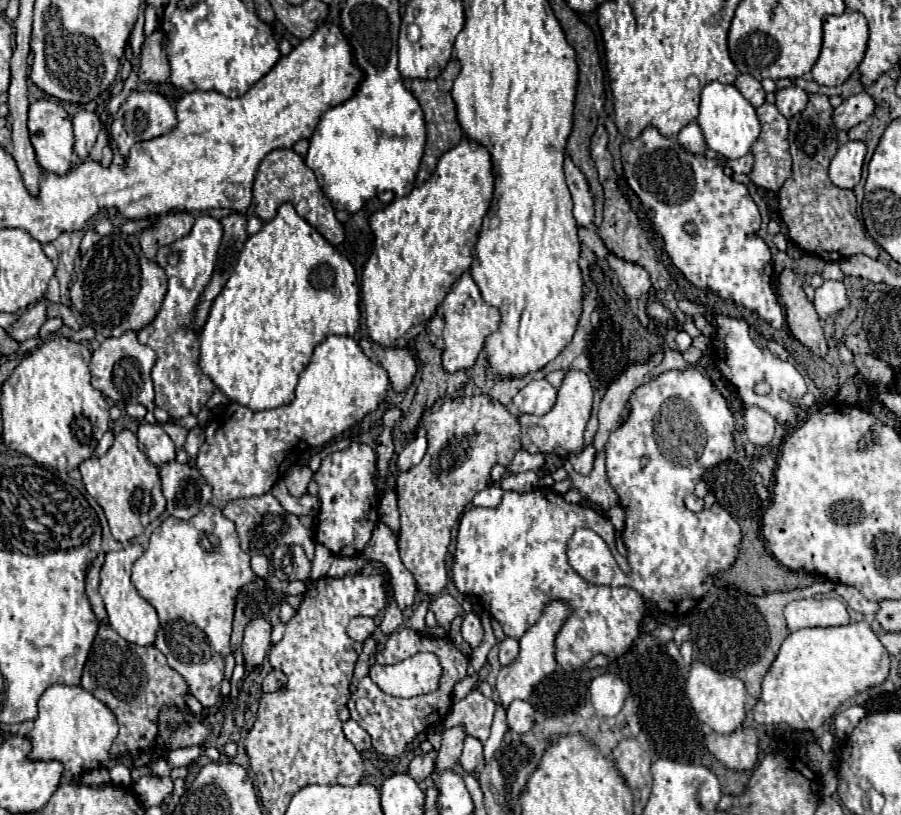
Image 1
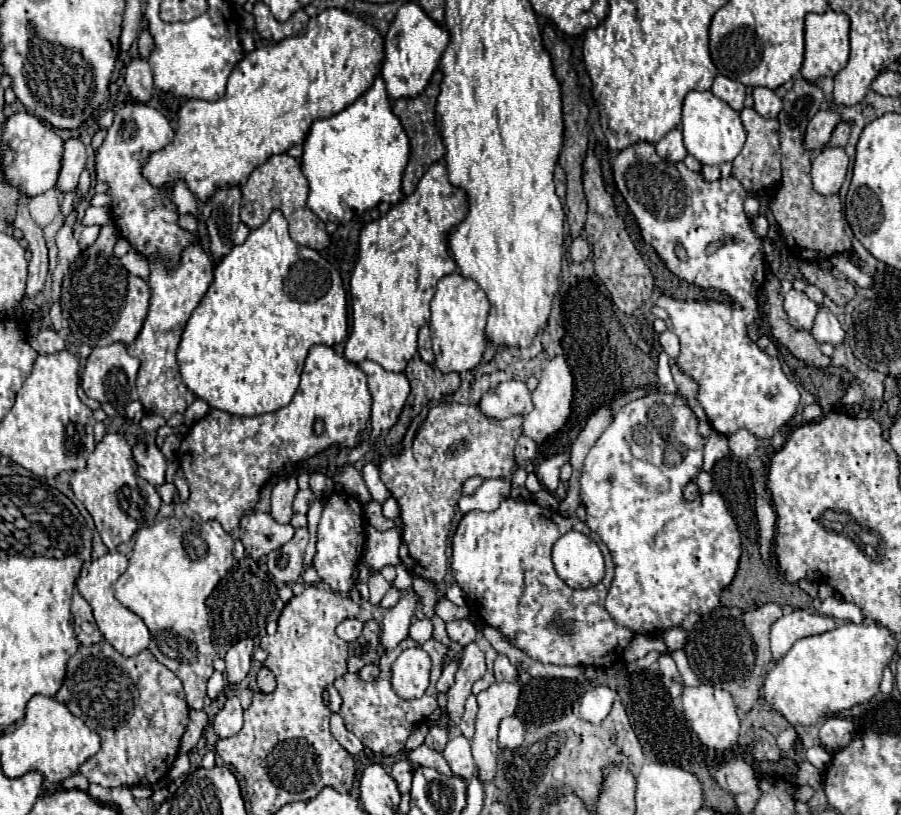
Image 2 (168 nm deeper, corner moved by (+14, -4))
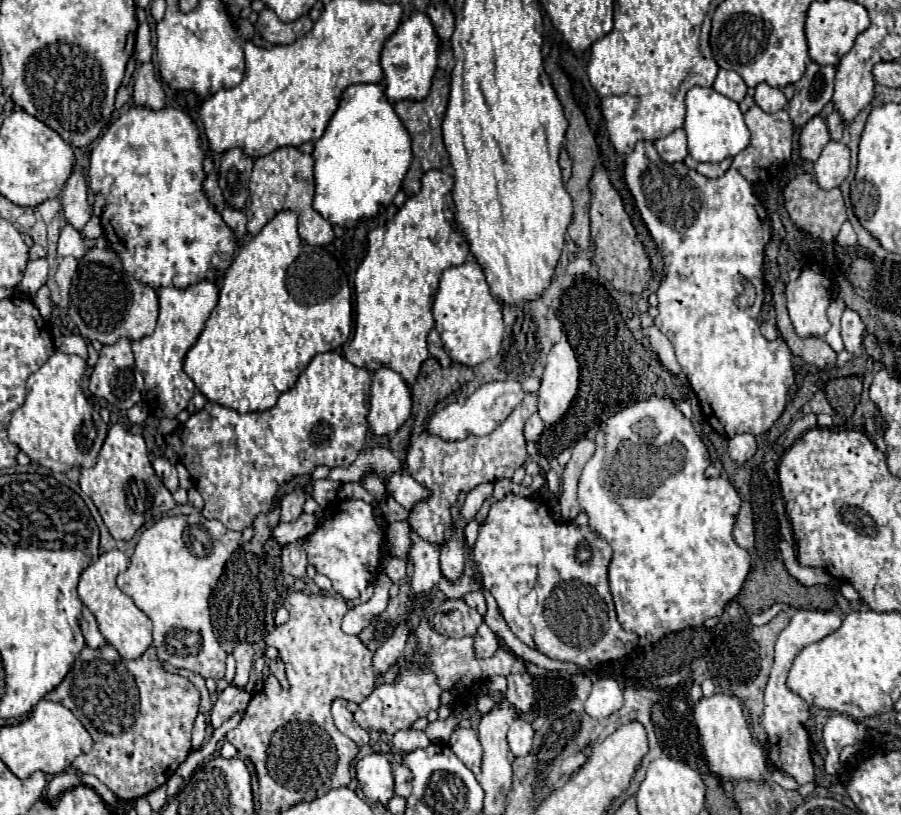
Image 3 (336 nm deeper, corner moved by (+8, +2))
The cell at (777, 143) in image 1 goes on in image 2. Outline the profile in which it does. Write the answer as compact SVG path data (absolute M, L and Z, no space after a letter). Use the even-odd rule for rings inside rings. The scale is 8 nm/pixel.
M744 108L740 112L742 124L748 132L746 144L740 150L740 154L734 158L734 168L732 168L732 176L740 180L740 184L744 186L744 190L748 192L760 192L766 188L774 188L780 184L780 142L778 142L778 120L768 120L762 118L754 108Z

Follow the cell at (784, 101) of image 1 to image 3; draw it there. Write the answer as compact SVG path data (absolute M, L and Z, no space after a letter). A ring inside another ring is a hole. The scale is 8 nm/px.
M758 84L756 86L754 102L756 102L756 106L760 106L764 112L770 112L770 114L786 108L786 104L788 104L784 92L780 88L772 88L768 84Z

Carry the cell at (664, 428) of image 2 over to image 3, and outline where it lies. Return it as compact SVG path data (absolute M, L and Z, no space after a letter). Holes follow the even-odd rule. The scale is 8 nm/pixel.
M648 398L644 402L636 402L636 404L620 410L612 418L608 418L598 428L598 432L594 436L594 444L596 444L596 452L588 460L588 464L584 466L582 476L580 476L578 502L580 502L582 512L586 512L586 516L588 516L590 530L596 536L604 538L614 550L610 566L608 566L608 580L610 580L610 590L614 596L614 604L616 604L616 612L618 612L618 620L620 620L622 628L628 632L636 632L638 636L644 636L650 642L658 642L664 634L680 632L680 630L686 630L692 626L702 626L704 620L708 620L712 616L722 616L724 606L732 598L736 598L738 592L742 590L742 584L750 570L750 554L744 548L740 548L732 536L734 520L736 520L742 500L732 484L710 484L710 480L704 476L704 470L710 466L710 454L708 454L706 444L694 430L692 422L678 410L678 406L670 398Z

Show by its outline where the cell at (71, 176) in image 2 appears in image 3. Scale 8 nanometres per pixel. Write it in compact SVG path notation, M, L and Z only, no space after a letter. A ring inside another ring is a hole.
M74 168L60 194L60 200L62 200L62 210L66 216L66 222L70 226L74 226L82 236L84 236L84 232L82 232L84 224L92 216L92 206L88 204L86 194L88 194L88 186L86 186L84 174L82 174L82 170Z

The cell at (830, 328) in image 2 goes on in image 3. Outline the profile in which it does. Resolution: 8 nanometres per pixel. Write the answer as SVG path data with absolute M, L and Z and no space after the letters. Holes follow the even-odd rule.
M846 308L842 314L842 340L846 350L850 354L856 354L862 348L862 342L866 336L868 336L866 324L860 320L860 316L854 310Z

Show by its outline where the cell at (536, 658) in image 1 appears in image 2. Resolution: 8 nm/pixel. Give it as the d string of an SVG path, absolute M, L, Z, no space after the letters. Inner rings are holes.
M494 682L484 692L480 692L476 696L478 698L478 714L476 714L476 734L472 738L472 754L474 754L476 768L480 772L480 780L484 784L494 778L496 756L500 752L500 746L498 746L498 724L500 724L502 718L514 714L516 704L518 704L518 696L520 696L520 684L516 684L516 682Z

